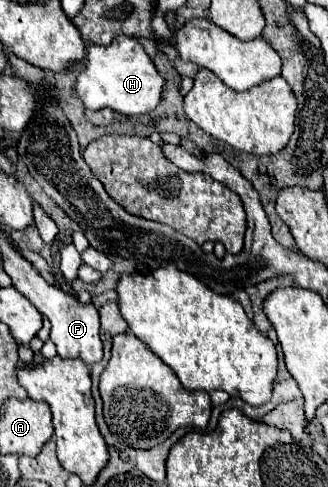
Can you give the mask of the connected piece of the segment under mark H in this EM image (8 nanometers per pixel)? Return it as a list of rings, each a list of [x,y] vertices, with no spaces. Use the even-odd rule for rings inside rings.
[[[119,35],[107,47],[91,45],[85,69],[79,73],[73,89],[89,111],[101,111],[109,107],[127,117],[135,117],[149,113],[159,105],[163,83],[163,77],[157,73],[141,43],[135,37]]]

